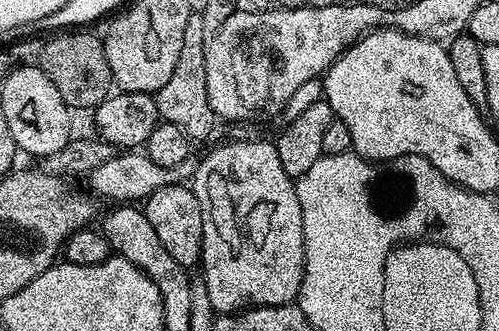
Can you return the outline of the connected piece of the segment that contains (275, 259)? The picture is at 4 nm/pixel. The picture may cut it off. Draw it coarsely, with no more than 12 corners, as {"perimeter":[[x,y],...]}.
{"perimeter":[[223,142],[189,182],[216,315],[290,306],[303,221],[275,142]]}

